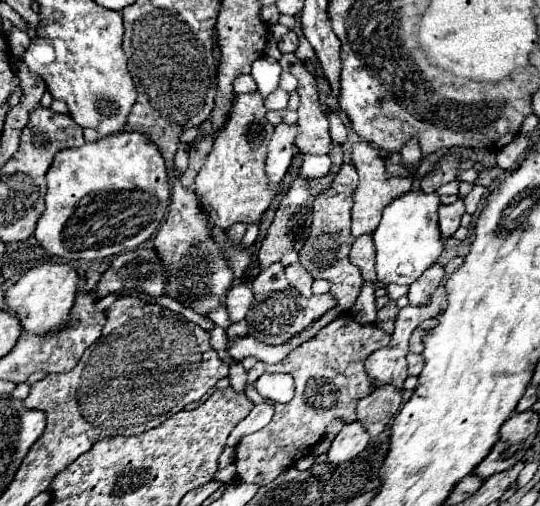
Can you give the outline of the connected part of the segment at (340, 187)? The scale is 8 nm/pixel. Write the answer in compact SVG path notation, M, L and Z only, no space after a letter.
M342 164L336 174L332 188L320 194L312 204L312 226L306 238L304 248L300 250L300 264L312 272L314 278L326 278L332 284L330 294L336 296L338 308L350 310L360 294L362 276L360 270L350 262L350 248L354 244L354 236L350 234L350 212L354 204L354 190L358 188L358 172L350 164Z

